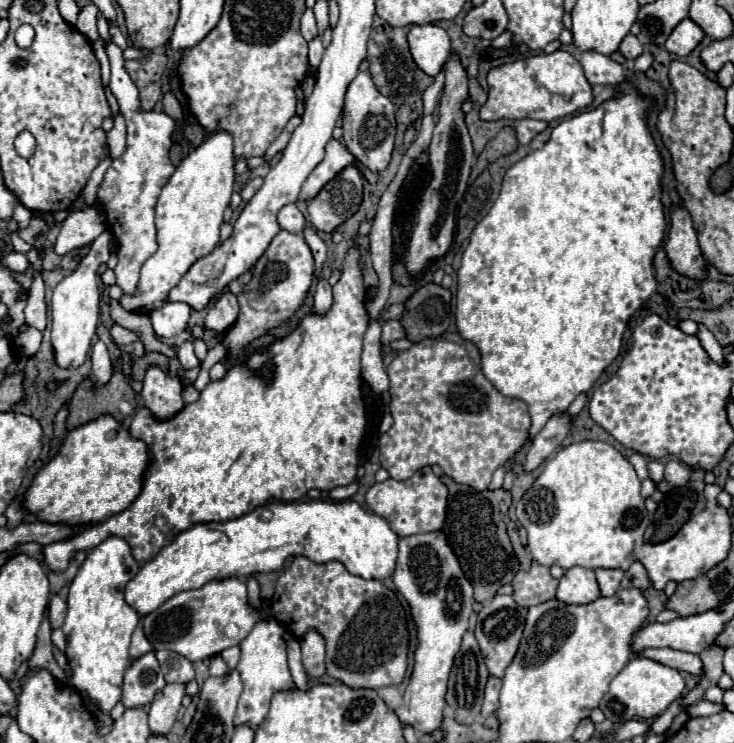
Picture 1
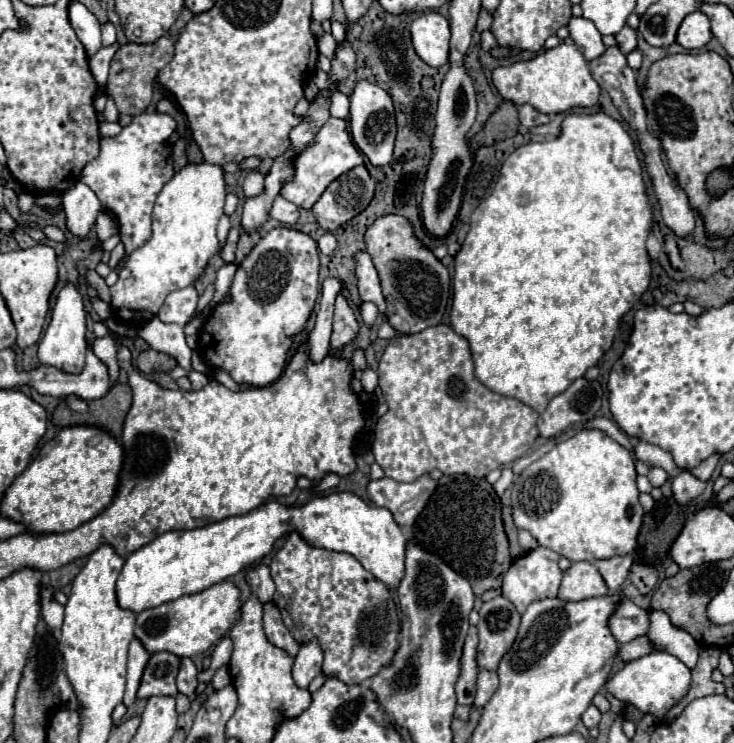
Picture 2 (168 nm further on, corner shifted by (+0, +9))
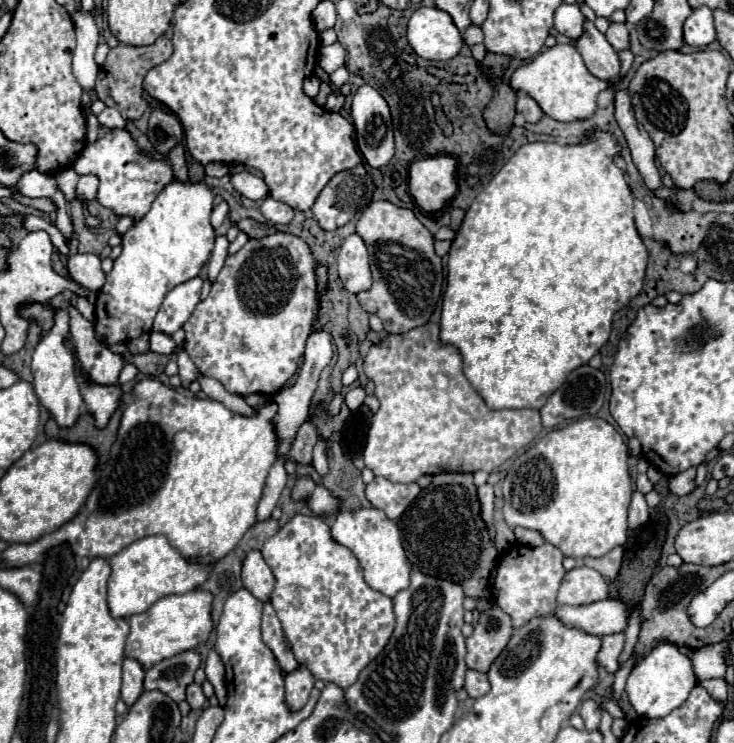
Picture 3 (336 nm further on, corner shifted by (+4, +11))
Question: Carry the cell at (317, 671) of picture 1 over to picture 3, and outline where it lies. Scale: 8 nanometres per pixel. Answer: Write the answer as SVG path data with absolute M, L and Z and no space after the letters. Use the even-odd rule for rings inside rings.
M300 666L296 672L286 674L286 704L292 712L298 712L314 688L314 676L306 666Z

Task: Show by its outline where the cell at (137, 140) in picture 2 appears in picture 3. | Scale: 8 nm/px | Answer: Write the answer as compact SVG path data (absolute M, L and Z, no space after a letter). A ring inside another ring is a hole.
M110 130L94 144L86 144L74 162L74 170L76 174L96 174L100 178L100 204L114 210L118 216L134 216L136 220L150 210L150 204L156 200L158 192L172 180L170 164L144 154L126 130Z

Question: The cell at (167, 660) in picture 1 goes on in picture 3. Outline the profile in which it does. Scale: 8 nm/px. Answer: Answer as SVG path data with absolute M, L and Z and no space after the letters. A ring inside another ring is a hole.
M190 684L186 688L186 702L192 706L192 710L200 710L206 702L206 696L202 694L202 688L198 684Z

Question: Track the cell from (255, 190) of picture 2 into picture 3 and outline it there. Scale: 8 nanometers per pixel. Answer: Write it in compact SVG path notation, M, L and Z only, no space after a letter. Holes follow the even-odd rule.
M248 170L230 174L230 184L236 192L240 192L242 196L246 196L250 200L262 200L262 198L268 196L268 186L264 184L264 180L254 176Z

